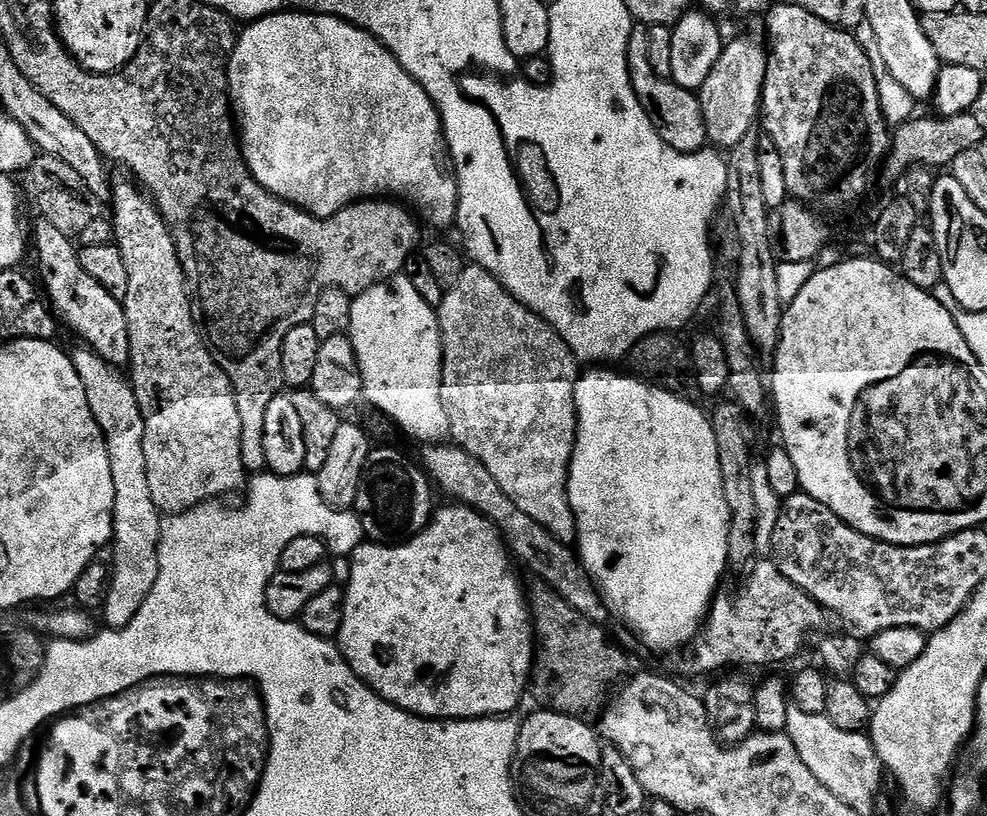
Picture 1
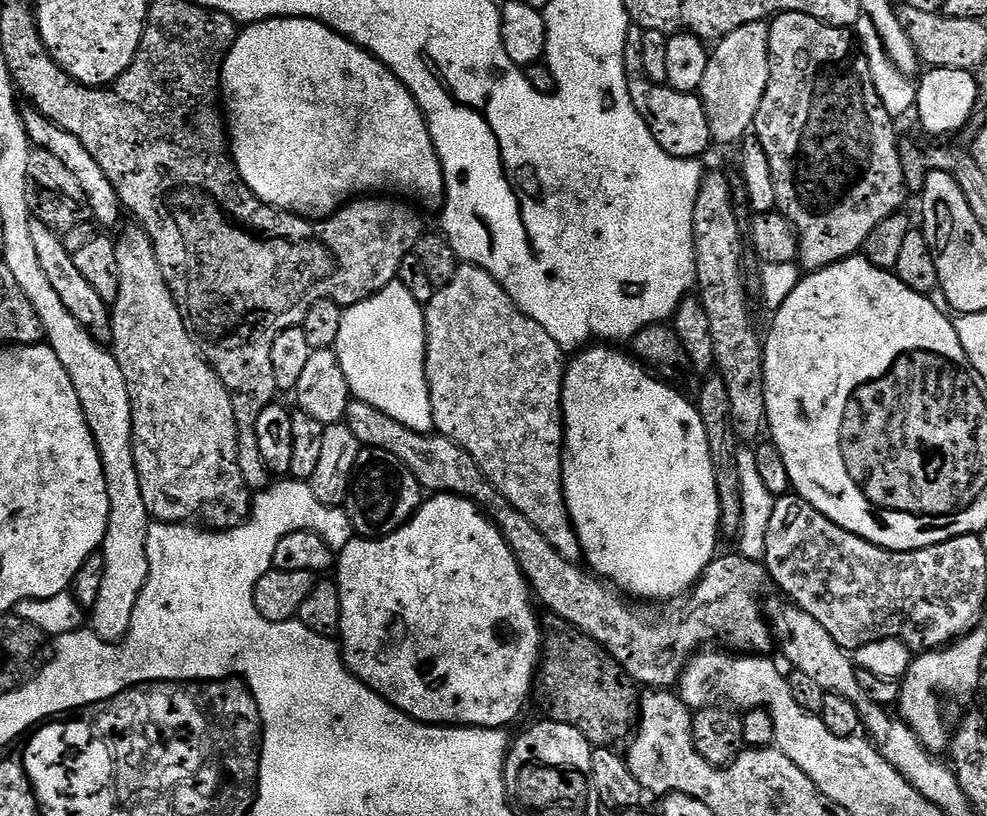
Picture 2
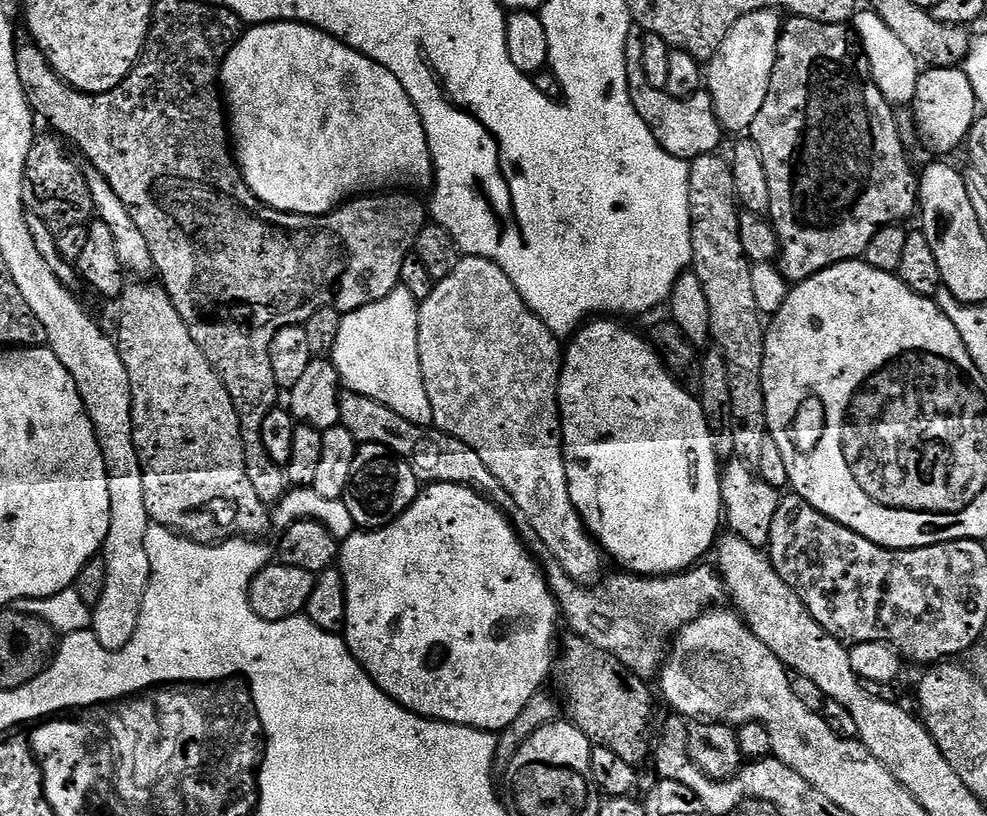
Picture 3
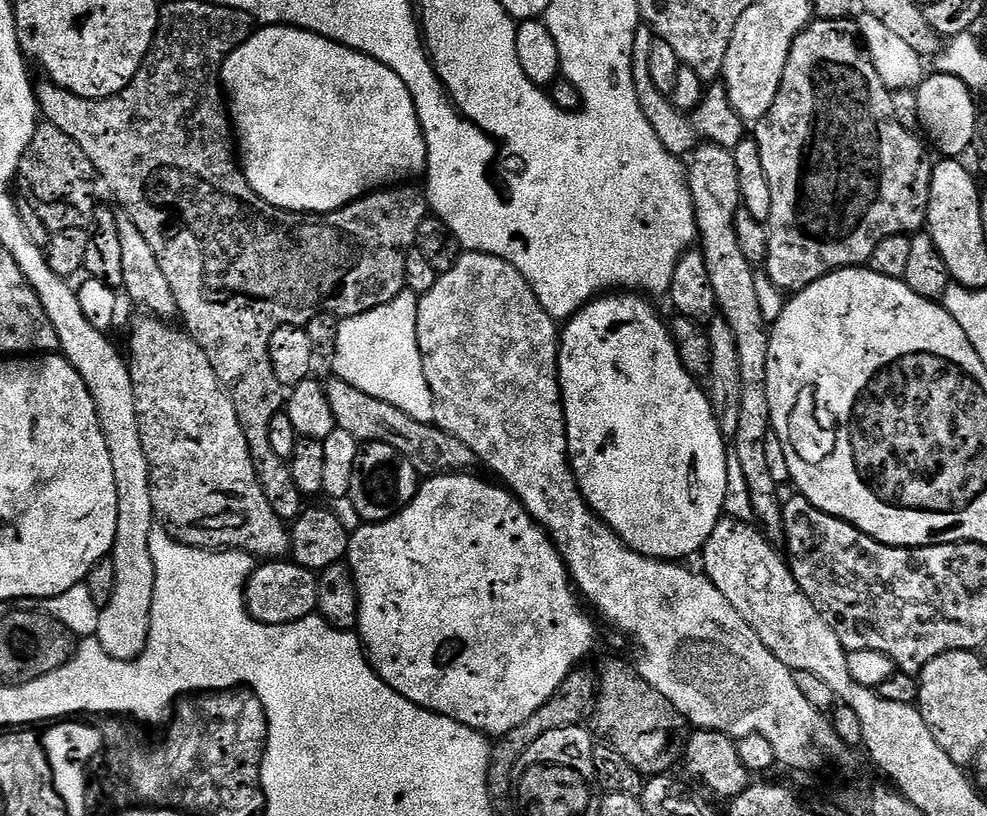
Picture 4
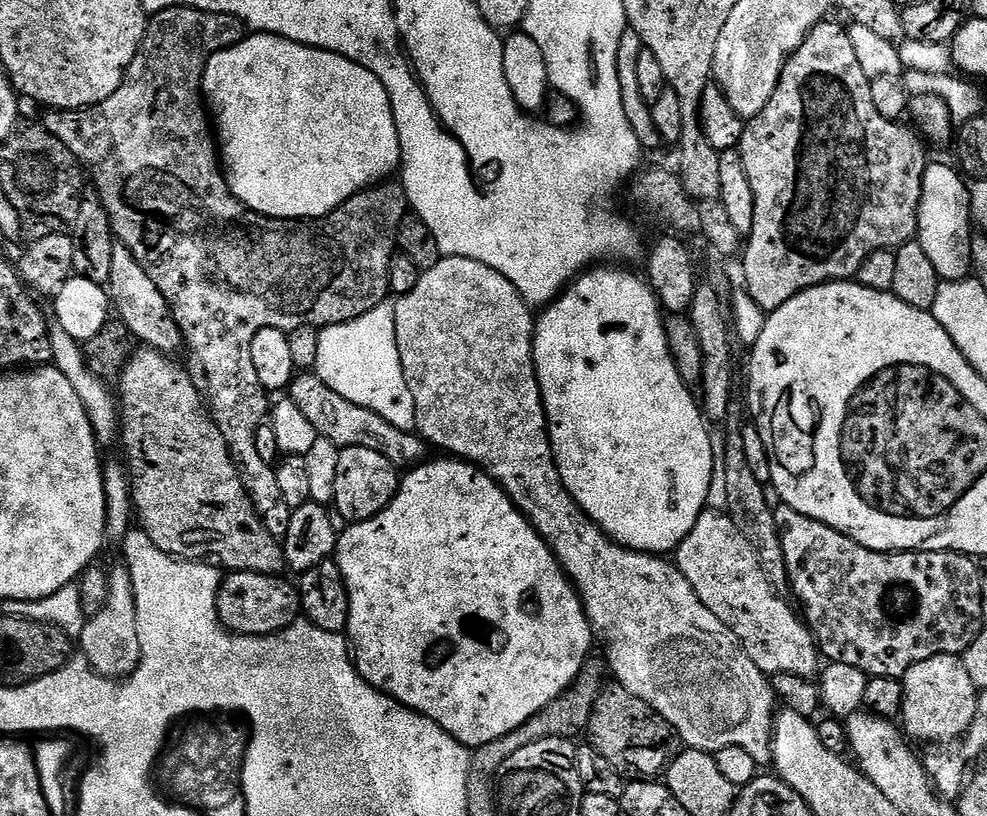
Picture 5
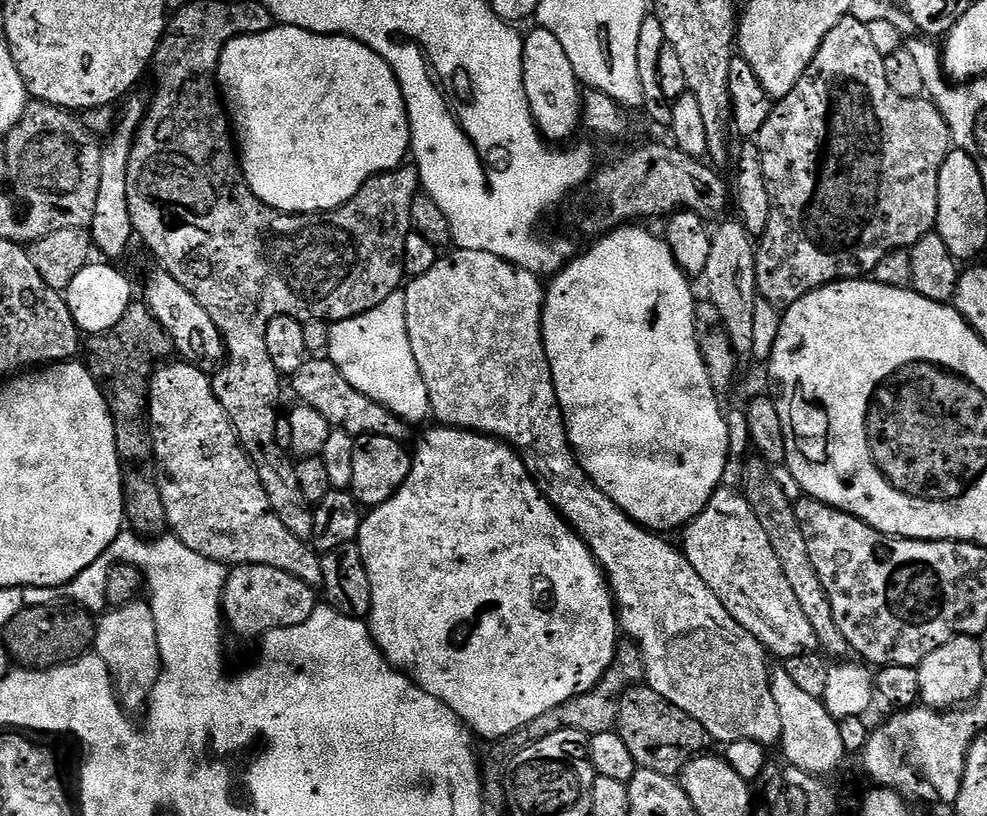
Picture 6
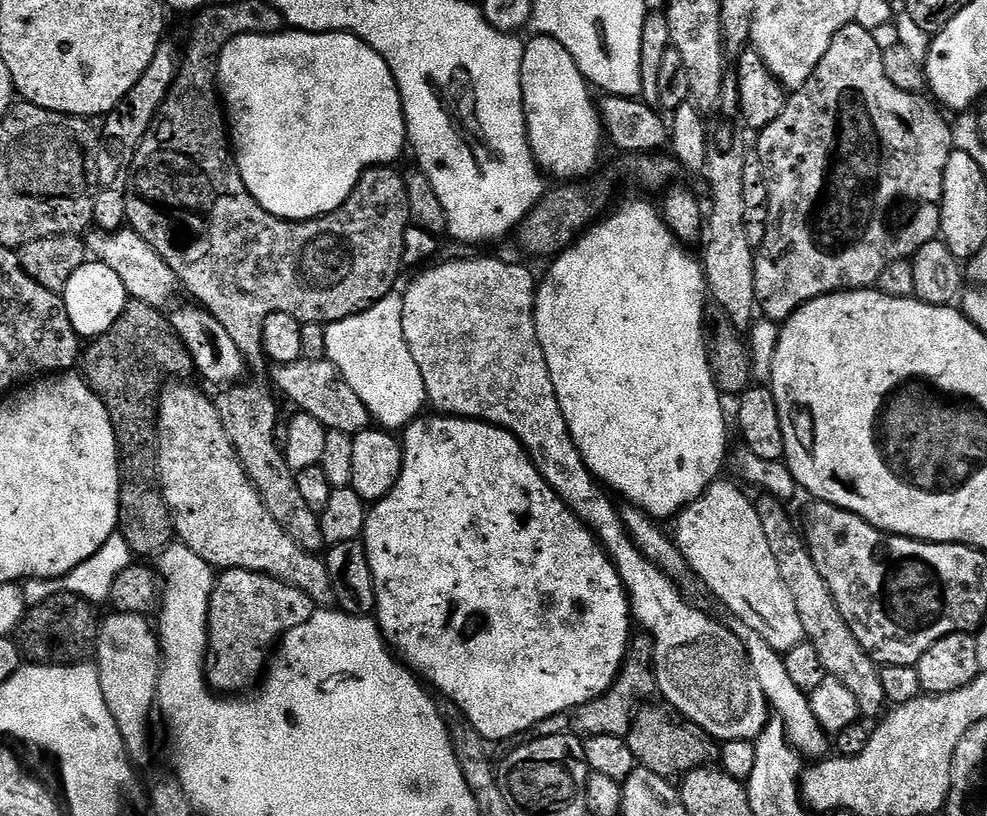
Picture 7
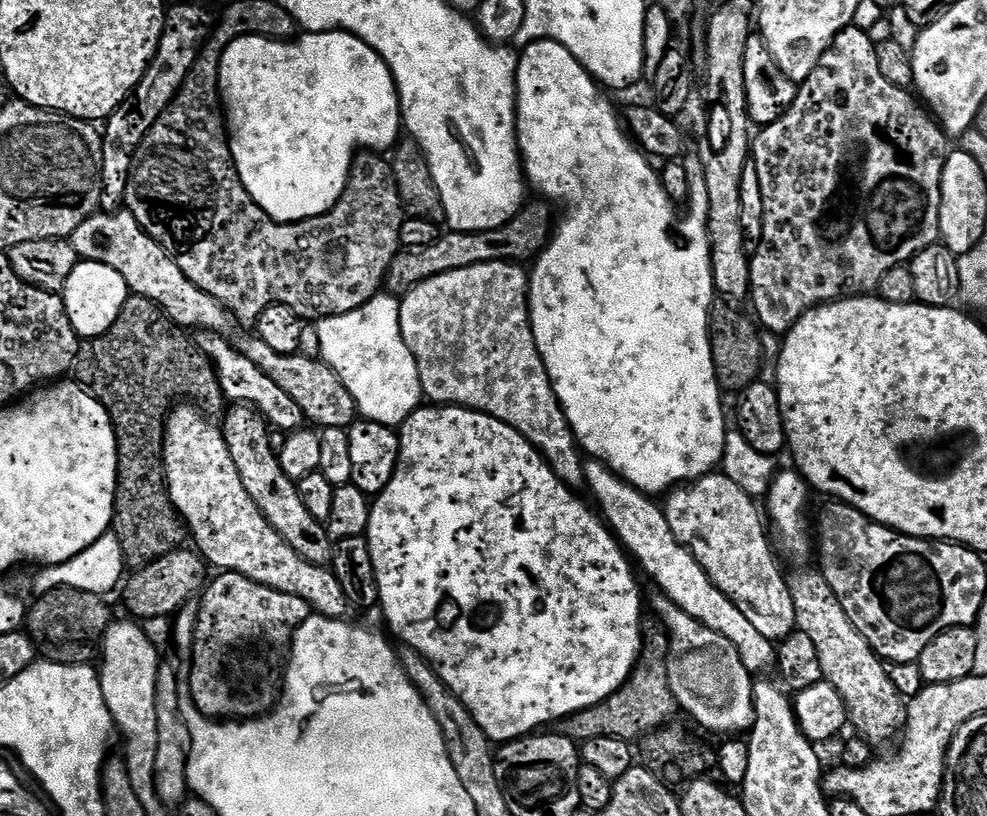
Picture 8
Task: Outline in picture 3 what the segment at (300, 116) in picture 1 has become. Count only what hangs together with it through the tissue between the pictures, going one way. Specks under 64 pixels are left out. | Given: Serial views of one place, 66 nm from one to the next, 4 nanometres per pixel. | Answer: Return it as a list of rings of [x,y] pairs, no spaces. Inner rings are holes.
[[[291,22],[257,24],[249,27],[220,65],[219,85],[226,105],[226,123],[231,143],[234,145],[236,163],[240,165],[240,173],[244,175],[249,190],[263,204],[269,204],[280,212],[290,212],[294,216],[326,216],[329,212],[335,212],[341,204],[365,194],[380,194],[385,190],[416,190],[412,188],[424,187],[427,189],[433,183],[434,169],[426,130],[405,81],[386,70],[386,66],[374,62],[369,56],[363,56],[343,40],[335,40],[322,30],[312,28],[308,24]]]

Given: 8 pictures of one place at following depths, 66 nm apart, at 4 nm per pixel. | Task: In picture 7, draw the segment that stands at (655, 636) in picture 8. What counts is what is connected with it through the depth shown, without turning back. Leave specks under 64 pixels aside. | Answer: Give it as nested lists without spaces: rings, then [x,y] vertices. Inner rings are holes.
[[[640,630],[631,637],[628,655],[625,656],[624,665],[621,666],[614,683],[598,698],[573,708],[571,712],[559,712],[538,722],[534,729],[535,735],[537,737],[566,736],[571,733],[581,738],[598,734],[627,737],[637,712],[645,702],[651,701],[648,699],[652,695],[655,697],[657,692],[656,669],[652,666],[652,638],[647,632]]]

